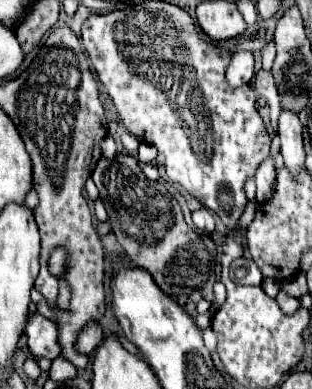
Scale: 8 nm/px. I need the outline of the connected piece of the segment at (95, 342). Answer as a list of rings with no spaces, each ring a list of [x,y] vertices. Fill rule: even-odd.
[[[97,321],[89,322],[78,336],[76,348],[83,354],[90,355],[104,338],[102,326]]]

